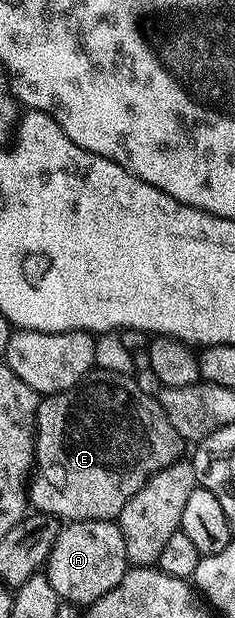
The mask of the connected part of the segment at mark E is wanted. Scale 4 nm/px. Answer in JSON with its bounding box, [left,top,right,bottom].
[29,369,185,522]

